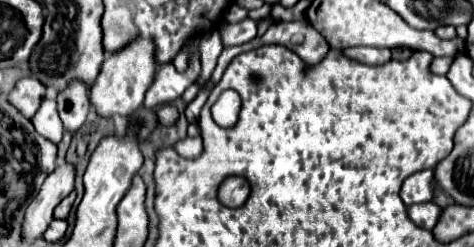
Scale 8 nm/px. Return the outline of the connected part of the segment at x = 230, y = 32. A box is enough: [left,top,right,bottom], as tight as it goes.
[219,19,257,45]

